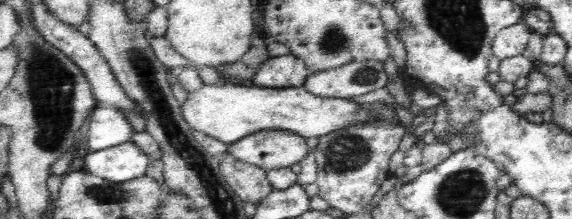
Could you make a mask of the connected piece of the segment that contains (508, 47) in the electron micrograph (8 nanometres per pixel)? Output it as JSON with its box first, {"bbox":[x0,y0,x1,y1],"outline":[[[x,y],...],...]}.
{"bbox":[492,22,531,61],"outline":[[[524,22],[499,31],[492,42],[494,57],[502,61],[515,55],[522,55],[531,33],[531,28]]]}

